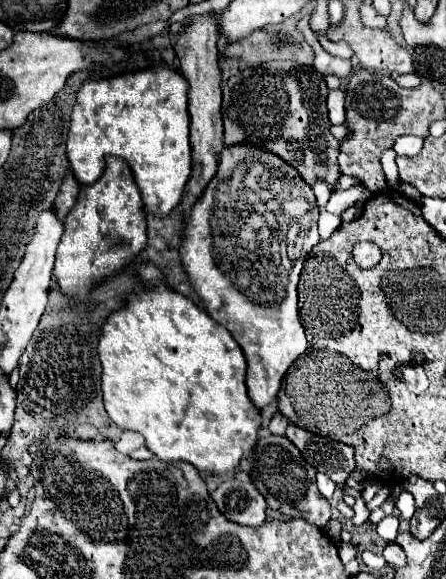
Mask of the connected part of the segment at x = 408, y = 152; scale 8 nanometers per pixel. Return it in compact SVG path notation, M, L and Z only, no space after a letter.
M403 135L395 141L393 145L397 155L405 155L405 157L415 157L417 153L421 153L423 149L423 139L415 137L415 135Z

